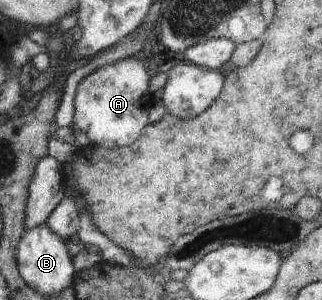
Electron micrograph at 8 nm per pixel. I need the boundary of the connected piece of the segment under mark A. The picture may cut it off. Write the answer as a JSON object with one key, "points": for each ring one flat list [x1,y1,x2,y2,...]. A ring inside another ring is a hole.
{"points":[[132,57,94,69,79,83,74,95,74,124,93,145,115,149,131,145,148,124,149,109,156,97,149,92,151,76,141,61]]}

